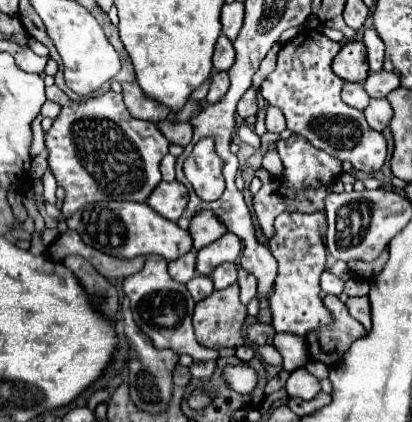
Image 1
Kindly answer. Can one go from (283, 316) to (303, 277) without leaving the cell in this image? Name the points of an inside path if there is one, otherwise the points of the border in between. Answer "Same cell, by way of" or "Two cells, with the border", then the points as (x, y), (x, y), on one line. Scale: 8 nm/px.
Same cell, by way of (288, 313)

